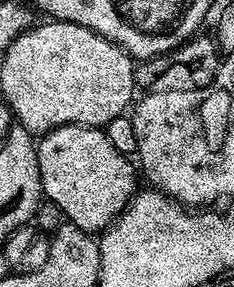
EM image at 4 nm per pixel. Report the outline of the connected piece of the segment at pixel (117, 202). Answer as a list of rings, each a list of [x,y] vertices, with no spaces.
[[[58,126],[39,137],[36,157],[43,195],[62,209],[67,223],[86,233],[99,234],[111,226],[138,191],[138,172],[133,161],[112,145],[104,128]]]

